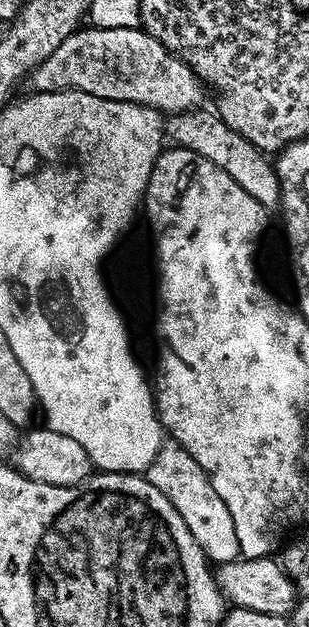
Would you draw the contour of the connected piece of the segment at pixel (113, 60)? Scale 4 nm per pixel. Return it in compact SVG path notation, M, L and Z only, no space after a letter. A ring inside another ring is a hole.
M78 28L64 40L52 56L37 66L28 83L35 93L50 93L58 90L79 90L92 96L100 96L117 102L134 102L137 106L148 106L151 110L167 115L182 114L201 107L204 84L192 72L190 65L178 55L170 53L160 40L141 28Z

